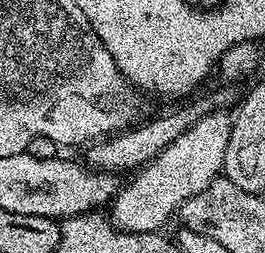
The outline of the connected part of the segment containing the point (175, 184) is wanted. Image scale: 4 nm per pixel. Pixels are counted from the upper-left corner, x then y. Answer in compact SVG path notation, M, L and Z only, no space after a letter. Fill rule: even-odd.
M216 110L200 116L191 129L142 167L139 177L116 195L109 208L109 219L121 232L157 232L170 216L174 217L190 196L205 190L222 173L225 146L229 146L232 117ZM127 188L127 189L126 189Z

